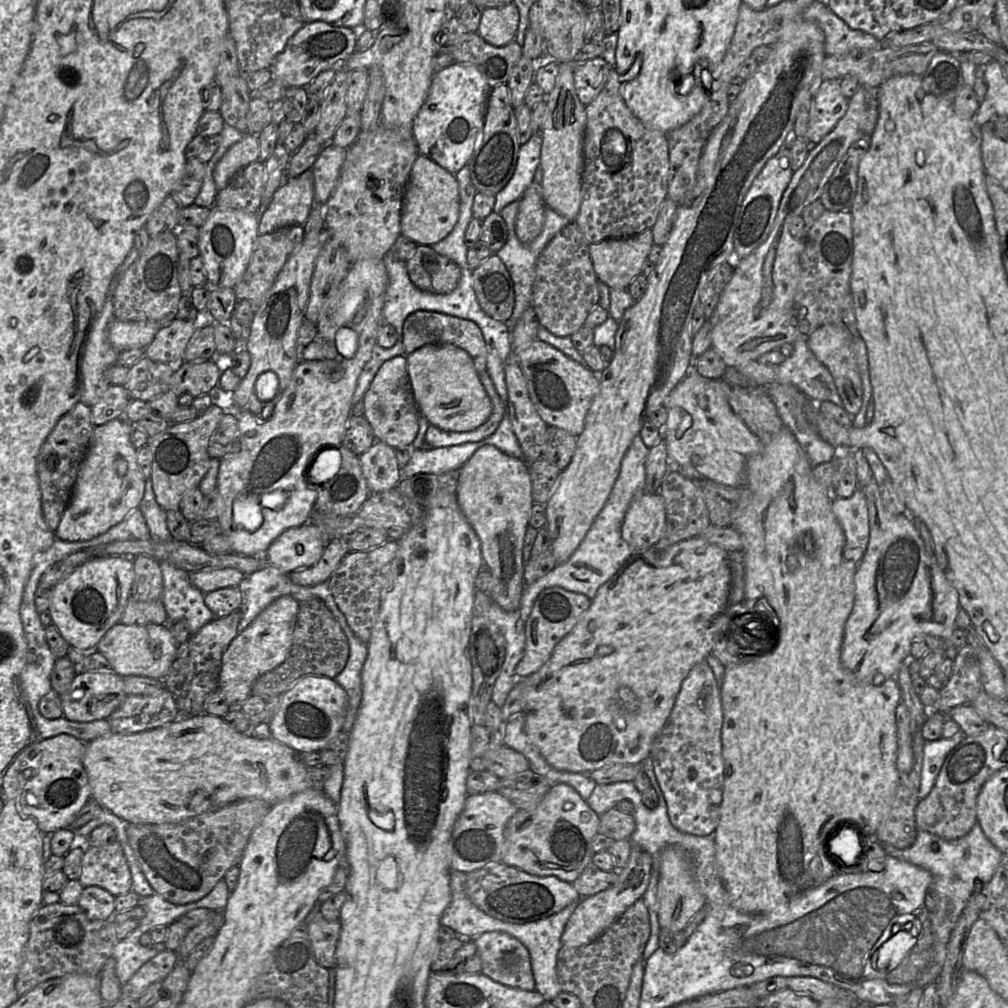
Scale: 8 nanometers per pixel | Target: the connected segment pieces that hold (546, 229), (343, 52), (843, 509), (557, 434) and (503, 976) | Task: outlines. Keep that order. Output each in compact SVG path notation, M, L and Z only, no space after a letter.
M519 200L513 201L512 203L506 205L499 213L507 224L508 240L506 244L499 251L496 252L496 255L505 264L514 283L514 294L515 294L514 309L510 319L507 322L505 322L509 326L510 330L513 328L516 322L521 318L523 312L527 308L533 306L532 286L535 279L535 268L539 255L546 247L548 242L555 236L555 234L559 230L561 230L564 226L566 226L568 223L571 222L571 220L563 217L555 210L546 206L545 221L541 232L533 241L529 243L522 243L518 239L515 232L515 221L518 213L518 208L519 208Z
M324 21L306 22L288 40L269 70L286 88L307 87L322 71L339 68L356 51L357 30Z
M857 487L849 498L835 498L832 511L845 535L843 558L857 568L866 552L870 535L868 503L863 489Z
M547 426L542 458L555 465L559 470L564 470L574 455L576 439L577 437L561 428Z
M485 932L473 939L477 946L482 968L481 973L500 984L525 991L535 989L531 958L528 949L516 938L505 932Z

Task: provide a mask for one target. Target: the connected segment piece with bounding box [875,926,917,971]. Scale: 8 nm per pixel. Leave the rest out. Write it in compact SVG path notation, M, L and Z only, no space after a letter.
M917 928L914 933L902 930L892 936L877 950L875 950L876 968L887 969L888 971L895 968L907 955L908 951L916 942Z

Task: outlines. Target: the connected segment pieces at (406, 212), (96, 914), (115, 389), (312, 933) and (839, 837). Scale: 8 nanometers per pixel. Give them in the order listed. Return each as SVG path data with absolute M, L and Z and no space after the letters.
M424 155L415 160L405 187L400 234L417 245L432 246L454 228L460 212L459 185L454 174Z
M98 886L85 887L77 905L90 920L111 920L115 912L115 897Z
M110 385L99 401L90 407L94 427L124 417L130 401L128 391L123 386Z
M318 912L306 926L317 963L330 969L335 966L335 953L340 937L341 923L339 920L326 920Z
M843 825L830 841L830 855L846 867L855 866L861 857L861 846L859 830L853 825Z

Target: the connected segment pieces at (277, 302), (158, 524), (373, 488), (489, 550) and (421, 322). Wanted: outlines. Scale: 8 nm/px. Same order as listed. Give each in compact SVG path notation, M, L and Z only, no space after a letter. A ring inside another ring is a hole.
M323 236L319 239L304 238L299 246L289 256L271 288L265 294L256 310L252 324L248 330L246 349L250 354L251 364L244 378L233 392L234 406L239 412L250 411L259 416L264 408L273 403L288 386L292 373L298 364L296 342L298 330L305 319L305 309L308 303L311 278L315 261L323 244ZM265 372L276 374L279 387L272 400L260 400L256 393L256 383Z
M150 479L145 480L144 495L139 509L145 518L151 539L159 542L166 542L173 539L167 528L166 511L157 503Z
M376 440L359 460L370 493L390 490L399 483L400 469L391 446Z
M494 446L479 448L460 468L457 501L479 538L483 563L489 567L492 576L489 595L503 610L517 610L524 590L522 549L534 504L528 465Z
M415 311L405 319L402 329L402 342L405 356L427 344L455 345L469 353L478 374L486 371L487 349L485 340L481 329L473 321L433 311Z

